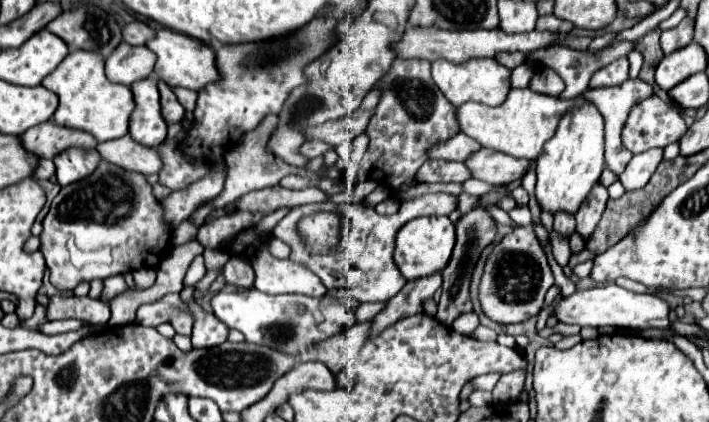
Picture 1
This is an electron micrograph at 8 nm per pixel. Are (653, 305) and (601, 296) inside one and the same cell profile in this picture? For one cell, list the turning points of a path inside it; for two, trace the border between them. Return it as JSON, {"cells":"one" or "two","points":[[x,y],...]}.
{"cells":"one","points":[[627,306]]}

